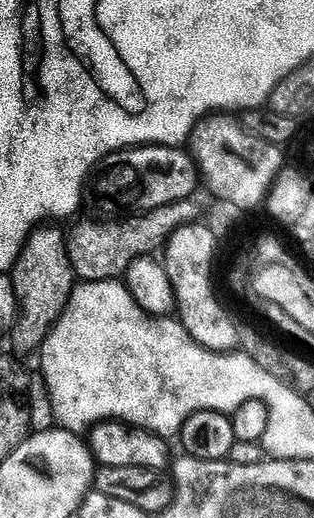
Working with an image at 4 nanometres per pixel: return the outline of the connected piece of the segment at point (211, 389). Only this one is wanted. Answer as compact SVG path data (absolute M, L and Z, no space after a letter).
M105 279L104 281L85 281L79 282L74 291L70 294L68 305L62 310L62 315L58 318L54 328L50 331L50 336L42 343L40 356L42 355L42 375L46 391L50 394L52 409L57 419L57 426L64 431L73 431L75 433L86 433L95 425L107 421L121 421L129 423L132 427L142 427L145 431L151 431L153 435L169 437L177 436L181 432L182 426L197 411L221 411L223 413L233 413L242 403L242 392L244 389L250 389L254 393L264 396L266 403L270 399L270 383L274 383L277 374L268 373L268 369L260 369L256 361L249 355L243 353L219 353L210 351L206 347L201 347L181 322L174 317L154 317L150 316L132 297L132 293L126 288L125 282L116 279Z

